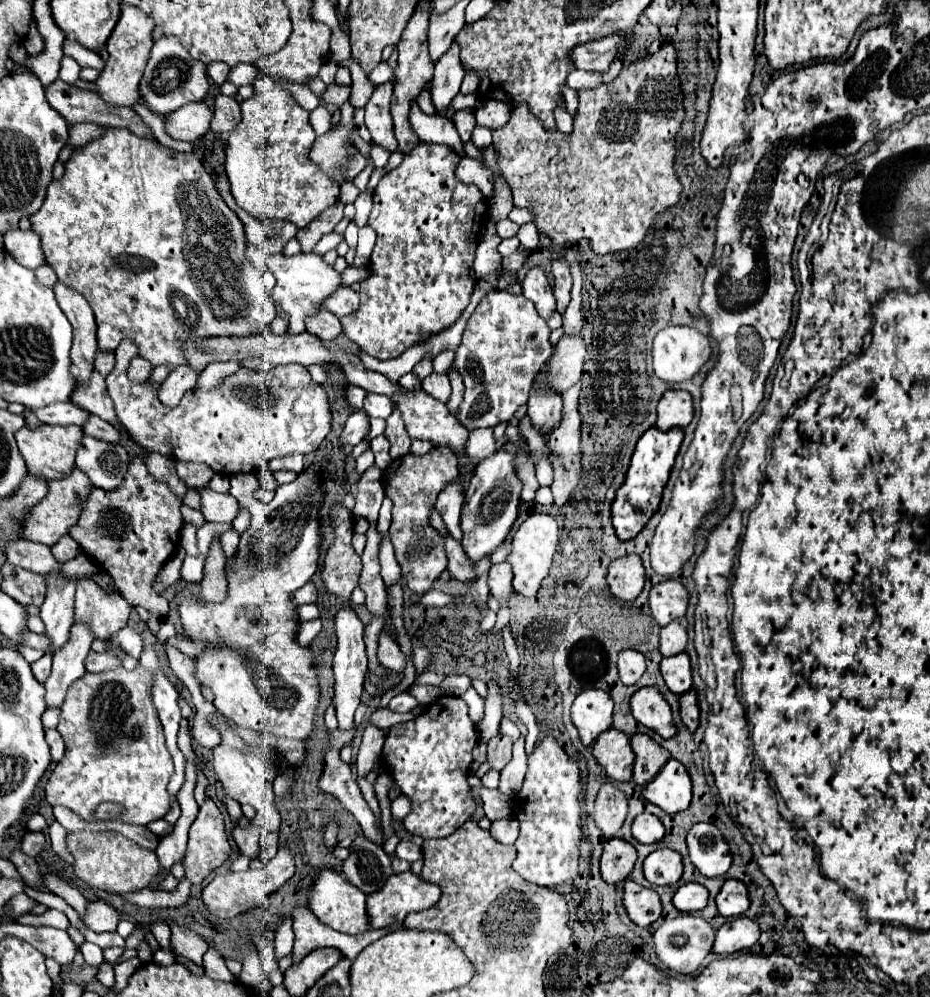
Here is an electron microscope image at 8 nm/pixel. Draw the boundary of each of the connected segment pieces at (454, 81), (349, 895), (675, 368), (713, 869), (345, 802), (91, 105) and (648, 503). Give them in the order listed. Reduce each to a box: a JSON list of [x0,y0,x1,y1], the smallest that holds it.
[[431,41,463,117],[309,869,369,935],[653,327,709,383],[687,823,731,877],[319,731,383,845],[45,79,151,137],[611,427,683,541]]

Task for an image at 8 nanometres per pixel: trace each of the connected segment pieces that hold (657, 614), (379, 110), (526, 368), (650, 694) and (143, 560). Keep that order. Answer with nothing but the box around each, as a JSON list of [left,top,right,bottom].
[[649,579,689,627],[365,83,395,151],[451,291,553,431],[631,687,675,739],[69,455,185,617]]

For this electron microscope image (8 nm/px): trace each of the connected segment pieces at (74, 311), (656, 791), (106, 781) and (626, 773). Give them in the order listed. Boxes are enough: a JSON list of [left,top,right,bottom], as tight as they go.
[[53,281,97,387],[641,759,691,813],[45,665,175,825],[591,727,633,781]]

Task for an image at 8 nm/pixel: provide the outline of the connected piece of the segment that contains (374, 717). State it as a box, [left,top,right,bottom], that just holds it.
[369,707,415,729]

